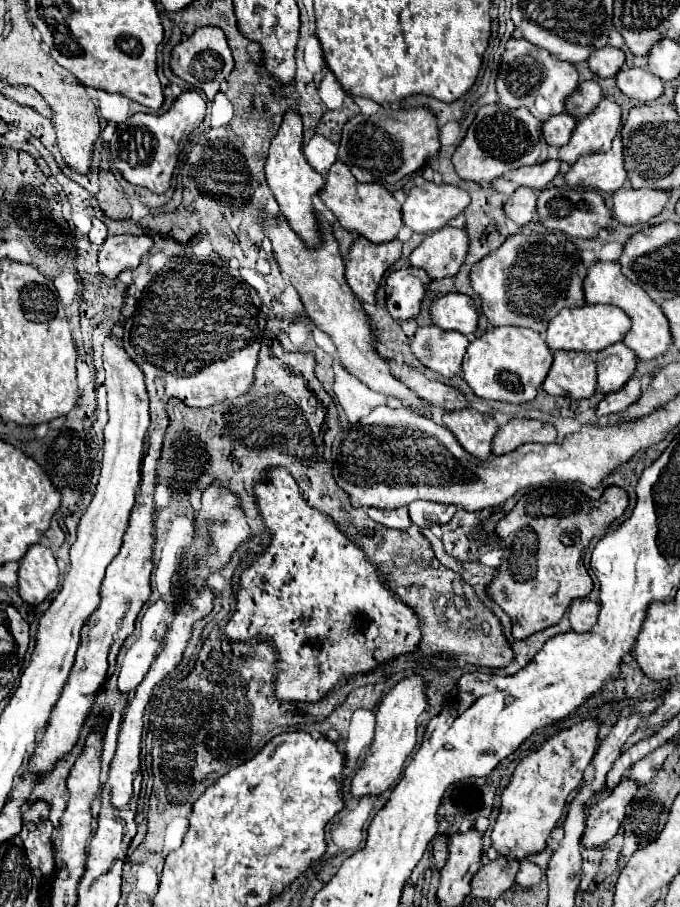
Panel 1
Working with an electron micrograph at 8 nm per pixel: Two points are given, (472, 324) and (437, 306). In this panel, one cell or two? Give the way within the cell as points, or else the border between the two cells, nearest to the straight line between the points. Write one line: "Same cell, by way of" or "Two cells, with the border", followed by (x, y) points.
Same cell, by way of (457, 315)

